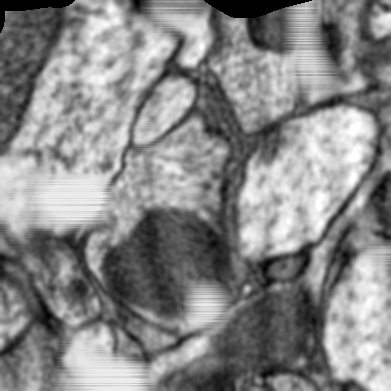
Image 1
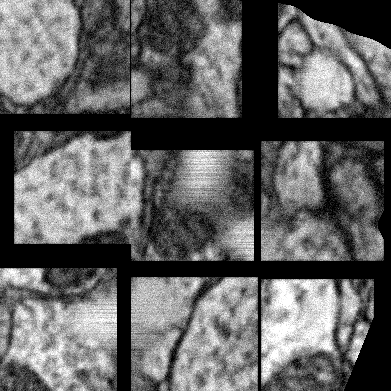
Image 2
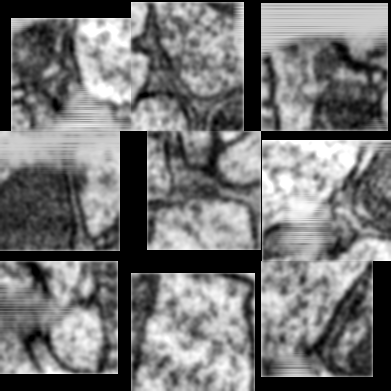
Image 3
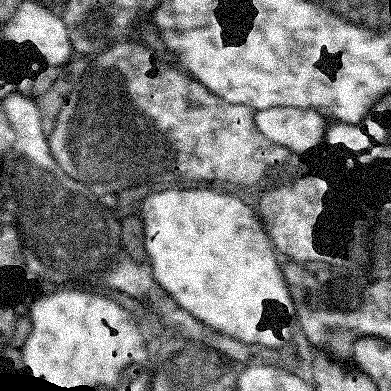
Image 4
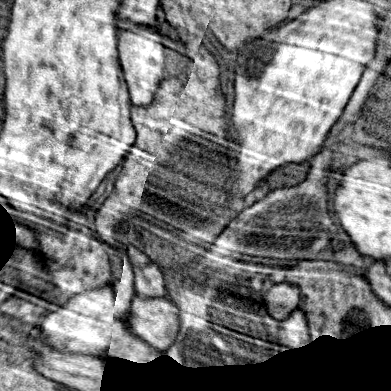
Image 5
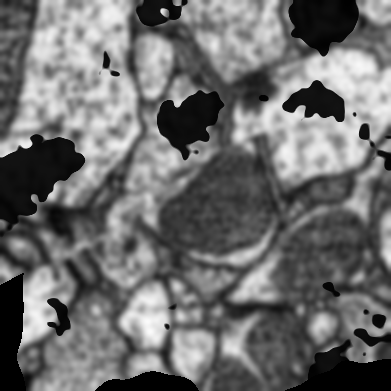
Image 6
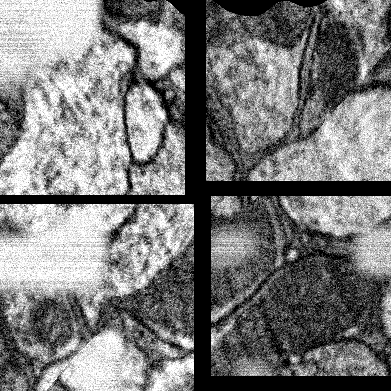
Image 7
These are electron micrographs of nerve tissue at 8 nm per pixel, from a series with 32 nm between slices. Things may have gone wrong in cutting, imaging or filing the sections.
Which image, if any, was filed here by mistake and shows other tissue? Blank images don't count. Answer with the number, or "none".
none

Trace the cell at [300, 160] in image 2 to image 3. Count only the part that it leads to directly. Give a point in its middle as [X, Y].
[67, 267]

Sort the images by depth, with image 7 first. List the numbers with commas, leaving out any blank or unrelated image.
7, 4, 1, 6, 5, 3, 2

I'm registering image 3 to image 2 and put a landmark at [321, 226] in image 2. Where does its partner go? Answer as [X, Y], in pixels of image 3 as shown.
[276, 361]

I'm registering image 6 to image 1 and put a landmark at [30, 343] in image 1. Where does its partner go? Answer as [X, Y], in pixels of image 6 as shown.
[84, 312]

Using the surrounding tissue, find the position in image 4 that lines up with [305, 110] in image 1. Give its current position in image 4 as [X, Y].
[281, 266]

